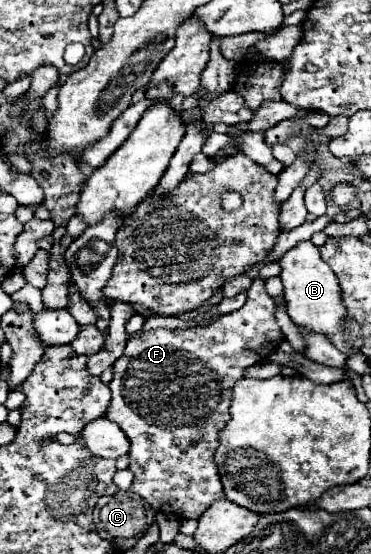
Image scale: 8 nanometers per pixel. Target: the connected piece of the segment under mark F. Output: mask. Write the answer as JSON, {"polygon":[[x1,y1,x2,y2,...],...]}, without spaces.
{"polygon":[[259,278,253,280,241,310,225,314,209,326,181,330,157,328,129,338,123,356,113,364,115,376,109,384,113,398,107,412,107,418,119,424,131,440,129,470,135,474,135,480,129,490,147,500,155,510,161,510,163,504,167,504,167,512,179,518,199,518,215,500,221,500,225,494,213,452,219,444,221,428,231,418,229,406,233,386,243,378,245,368,261,364,283,338,285,336,275,320,275,302,265,292,265,282]]}

